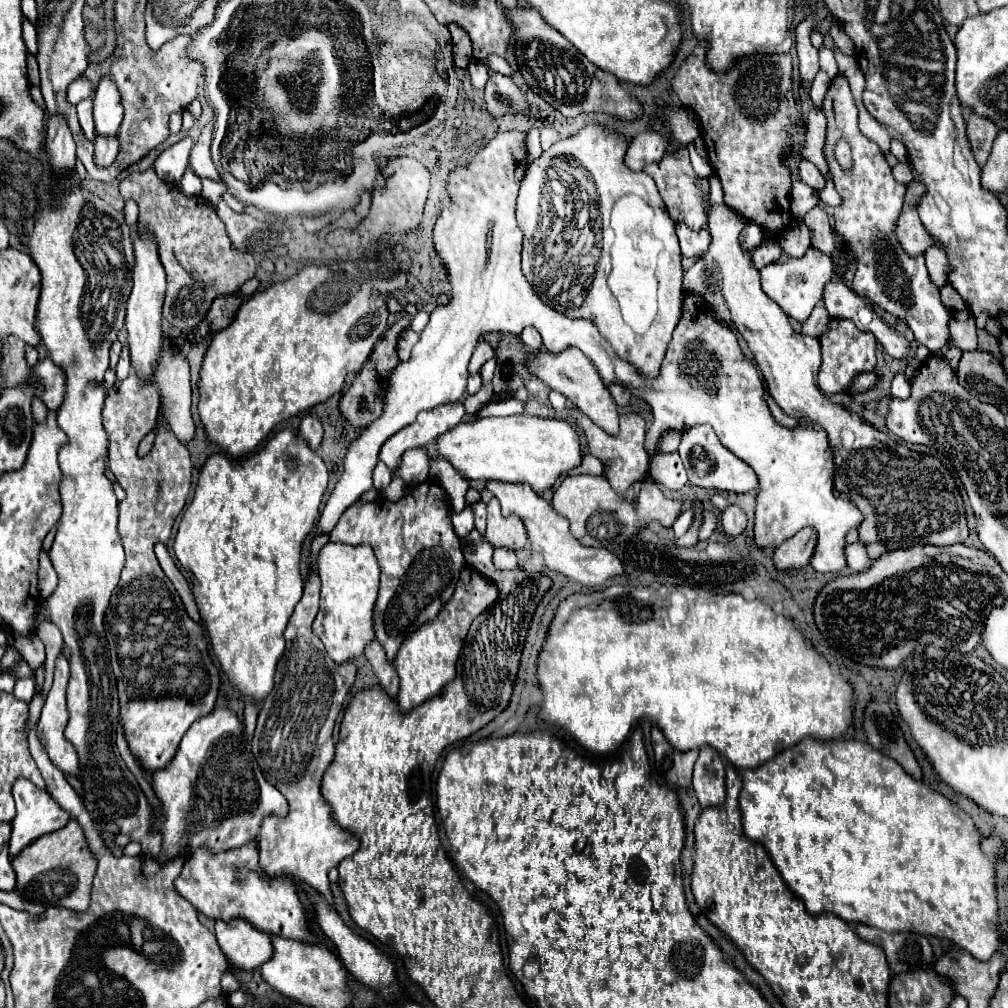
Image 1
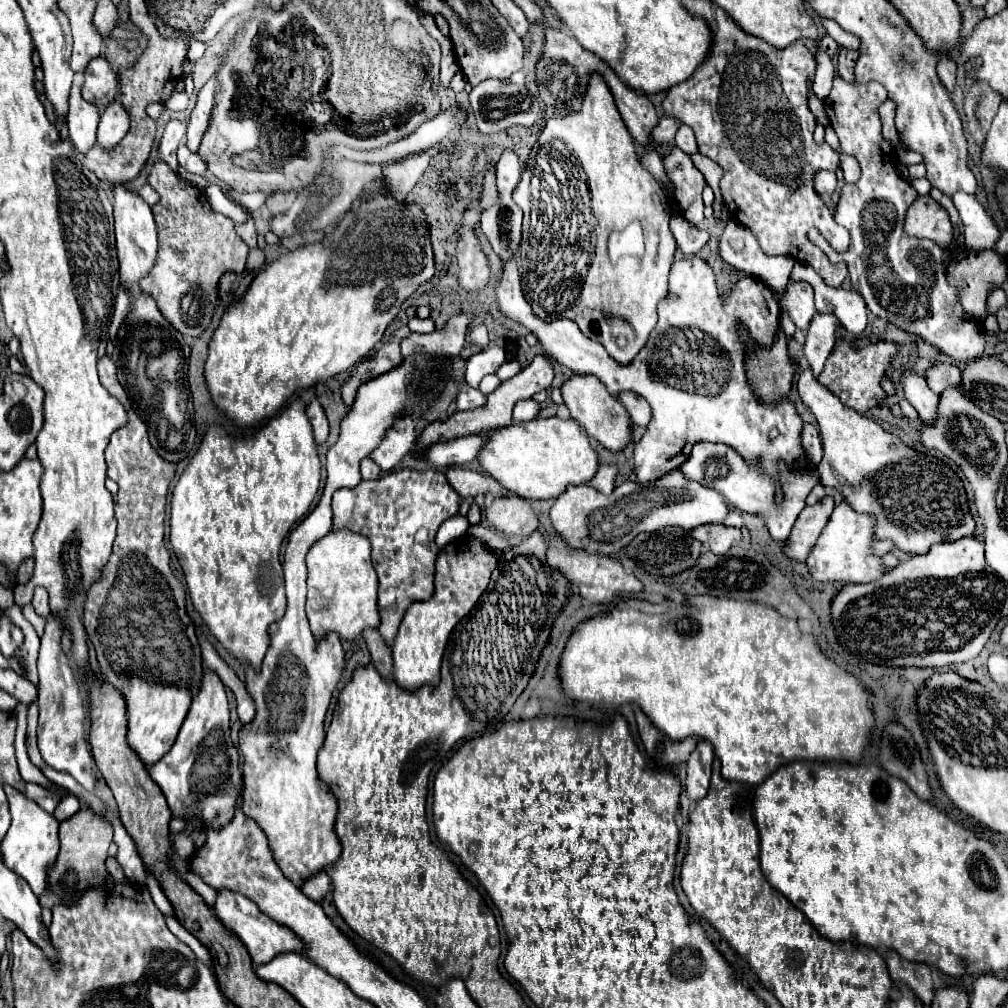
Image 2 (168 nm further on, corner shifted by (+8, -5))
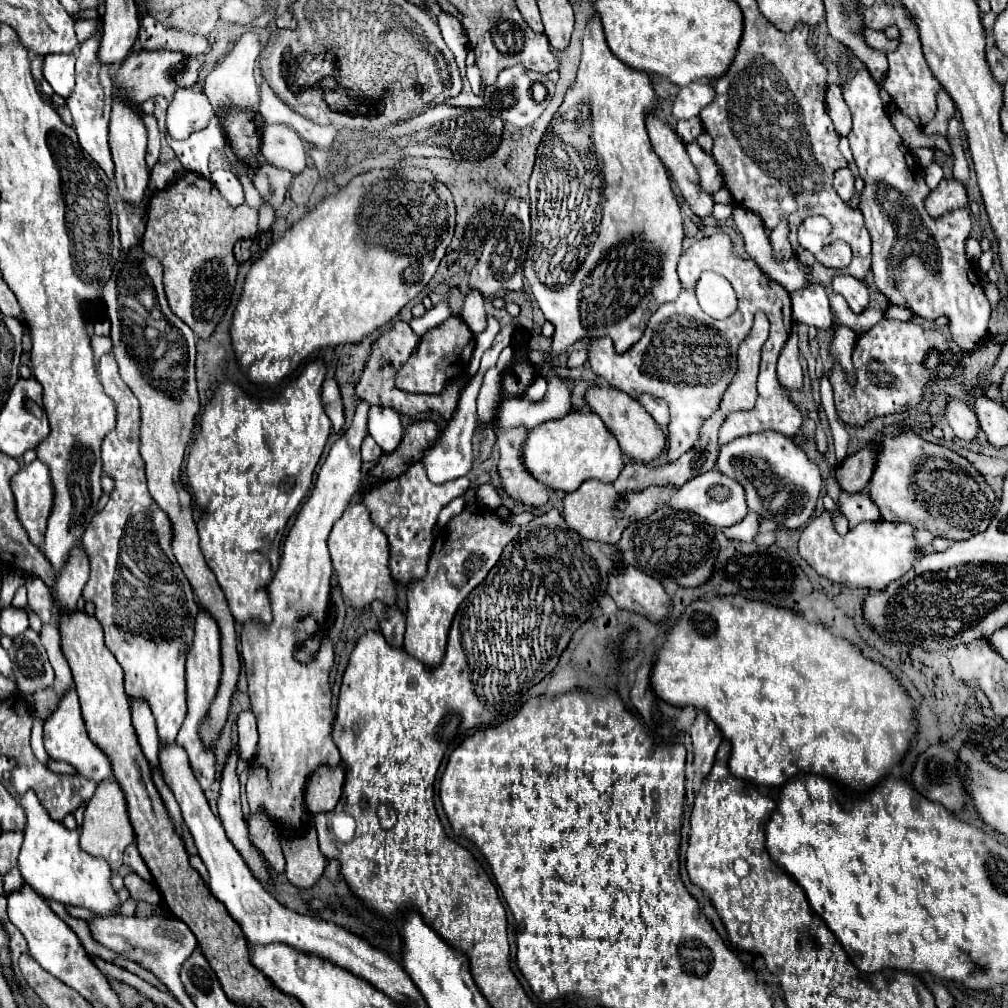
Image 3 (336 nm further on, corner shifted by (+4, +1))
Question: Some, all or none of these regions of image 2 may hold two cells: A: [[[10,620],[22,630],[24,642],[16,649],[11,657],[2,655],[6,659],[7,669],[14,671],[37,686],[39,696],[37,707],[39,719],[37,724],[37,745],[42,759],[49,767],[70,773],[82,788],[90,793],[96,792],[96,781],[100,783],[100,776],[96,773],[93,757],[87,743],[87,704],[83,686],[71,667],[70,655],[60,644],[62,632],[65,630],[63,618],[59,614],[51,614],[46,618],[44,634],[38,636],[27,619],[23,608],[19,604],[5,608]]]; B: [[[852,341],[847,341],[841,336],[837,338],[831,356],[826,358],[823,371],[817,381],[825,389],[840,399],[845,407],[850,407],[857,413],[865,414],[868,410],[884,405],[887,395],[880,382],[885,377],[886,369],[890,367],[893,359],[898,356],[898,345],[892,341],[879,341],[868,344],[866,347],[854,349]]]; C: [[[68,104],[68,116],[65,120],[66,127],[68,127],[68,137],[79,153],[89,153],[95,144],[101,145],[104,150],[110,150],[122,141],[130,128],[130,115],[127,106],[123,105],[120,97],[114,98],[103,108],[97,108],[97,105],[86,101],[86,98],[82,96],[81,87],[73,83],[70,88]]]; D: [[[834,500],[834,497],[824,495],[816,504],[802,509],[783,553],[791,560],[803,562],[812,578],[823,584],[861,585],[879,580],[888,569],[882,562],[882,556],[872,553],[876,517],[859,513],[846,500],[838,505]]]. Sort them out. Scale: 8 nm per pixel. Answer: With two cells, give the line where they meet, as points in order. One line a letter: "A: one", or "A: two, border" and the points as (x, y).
A: two, border (41, 636), (36, 660), (37, 686)
B: one
C: two, border (101, 108), (96, 127), (97, 143)
D: two, border (835, 505), (807, 553), (804, 562)

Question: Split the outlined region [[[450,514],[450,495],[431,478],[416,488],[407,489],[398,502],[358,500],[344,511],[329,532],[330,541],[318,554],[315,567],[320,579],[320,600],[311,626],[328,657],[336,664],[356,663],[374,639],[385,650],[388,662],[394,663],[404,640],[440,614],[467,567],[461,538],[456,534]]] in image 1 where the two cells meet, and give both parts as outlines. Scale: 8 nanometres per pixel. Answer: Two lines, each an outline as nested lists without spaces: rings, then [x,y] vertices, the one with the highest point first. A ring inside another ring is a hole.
[[[429,478],[424,484],[407,489],[404,497],[400,497],[398,502],[358,500],[344,511],[333,530],[329,532],[331,542],[355,546],[369,545],[376,555],[380,583],[374,605],[373,628],[375,640],[381,649],[385,650],[386,659],[390,663],[394,663],[404,640],[413,632],[419,631],[424,624],[436,619],[440,610],[452,598],[456,583],[467,567],[467,560],[464,559],[461,549],[461,538],[456,534],[450,514],[450,495],[434,479]]]
[[[329,541],[320,549],[315,567],[320,579],[320,600],[312,632],[336,664],[356,663],[375,639],[373,613],[380,583],[376,555],[369,545]]]

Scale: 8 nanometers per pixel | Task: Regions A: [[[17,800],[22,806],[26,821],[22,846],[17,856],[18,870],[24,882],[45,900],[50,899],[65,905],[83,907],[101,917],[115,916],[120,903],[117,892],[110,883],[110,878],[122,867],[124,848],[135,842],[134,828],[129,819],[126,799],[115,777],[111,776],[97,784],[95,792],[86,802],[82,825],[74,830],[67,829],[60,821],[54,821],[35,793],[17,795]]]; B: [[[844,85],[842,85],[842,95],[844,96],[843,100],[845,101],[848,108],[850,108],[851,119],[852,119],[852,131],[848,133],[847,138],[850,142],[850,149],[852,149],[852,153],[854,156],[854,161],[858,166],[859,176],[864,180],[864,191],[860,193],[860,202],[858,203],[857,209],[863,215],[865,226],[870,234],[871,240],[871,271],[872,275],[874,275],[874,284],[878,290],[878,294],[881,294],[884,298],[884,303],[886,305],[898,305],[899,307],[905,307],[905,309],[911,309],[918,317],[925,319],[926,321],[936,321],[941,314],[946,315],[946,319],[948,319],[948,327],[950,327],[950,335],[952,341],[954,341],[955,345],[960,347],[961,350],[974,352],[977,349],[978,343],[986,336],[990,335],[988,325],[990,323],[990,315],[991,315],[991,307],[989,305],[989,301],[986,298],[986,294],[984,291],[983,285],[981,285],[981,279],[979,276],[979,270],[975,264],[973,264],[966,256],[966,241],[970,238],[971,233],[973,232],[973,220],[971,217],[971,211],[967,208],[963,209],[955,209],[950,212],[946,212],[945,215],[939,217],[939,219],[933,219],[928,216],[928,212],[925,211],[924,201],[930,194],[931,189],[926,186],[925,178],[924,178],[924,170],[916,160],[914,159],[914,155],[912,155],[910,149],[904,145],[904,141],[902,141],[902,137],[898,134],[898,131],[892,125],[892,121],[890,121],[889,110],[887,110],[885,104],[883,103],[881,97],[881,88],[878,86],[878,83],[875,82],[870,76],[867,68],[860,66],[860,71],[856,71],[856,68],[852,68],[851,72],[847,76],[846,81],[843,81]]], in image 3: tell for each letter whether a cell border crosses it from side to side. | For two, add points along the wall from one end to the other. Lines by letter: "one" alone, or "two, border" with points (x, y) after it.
A: two, border (78, 829), (78, 845), (93, 856), (101, 857), (113, 872)
B: one

